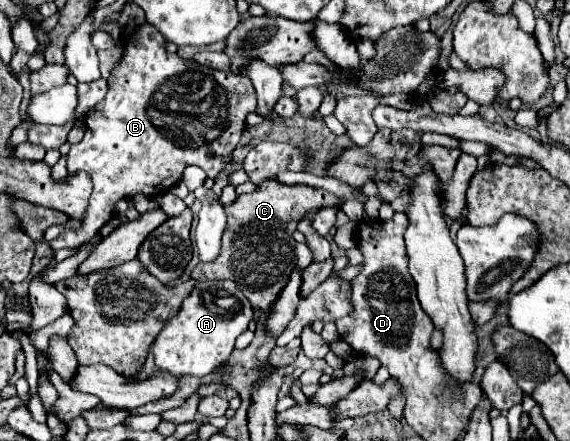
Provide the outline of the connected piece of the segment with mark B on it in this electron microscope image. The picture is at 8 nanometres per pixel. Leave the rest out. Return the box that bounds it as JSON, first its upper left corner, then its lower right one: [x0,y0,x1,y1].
[50,24,256,250]

